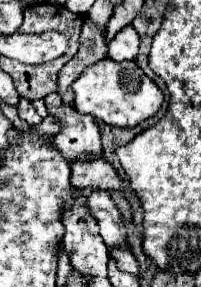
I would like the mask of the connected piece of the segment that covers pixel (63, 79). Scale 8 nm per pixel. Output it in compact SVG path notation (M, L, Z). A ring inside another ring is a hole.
M84 20L82 32L80 32L80 50L72 58L68 66L64 66L58 74L58 94L66 104L74 104L74 92L72 82L92 64L98 60L104 60L108 52L108 40L104 40L104 28L96 28L96 24L88 24Z

